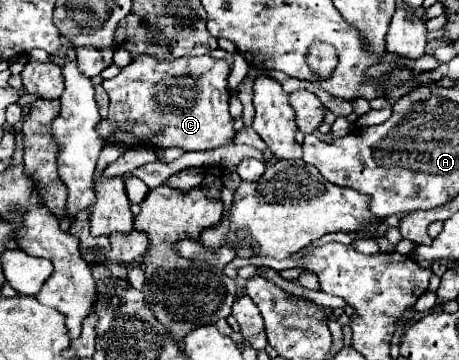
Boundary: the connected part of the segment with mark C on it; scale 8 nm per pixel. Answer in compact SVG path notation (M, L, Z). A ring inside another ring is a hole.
M210 55L200 57L180 57L174 61L158 61L154 57L136 57L130 65L120 69L112 79L106 79L102 87L110 97L110 111L104 121L98 125L98 135L108 143L118 143L126 147L146 145L152 149L180 147L184 151L208 151L230 143L236 135L234 121L228 113L228 65L224 59L214 59Z

